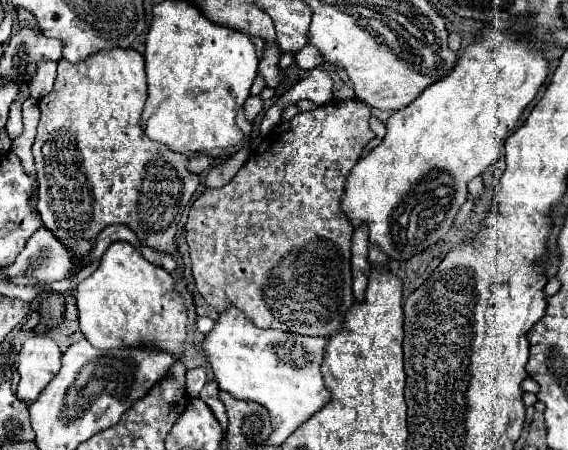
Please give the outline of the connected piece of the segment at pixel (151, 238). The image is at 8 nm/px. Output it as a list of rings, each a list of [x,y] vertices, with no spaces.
[[[115,48],[113,52],[99,52],[97,56],[89,56],[89,60],[85,60],[85,64],[69,64],[65,58],[59,62],[59,74],[55,80],[55,86],[51,90],[51,94],[39,101],[40,118],[37,124],[37,138],[33,144],[33,156],[35,156],[35,166],[37,166],[37,174],[39,174],[39,216],[43,220],[43,226],[49,228],[53,232],[53,236],[63,242],[65,248],[69,248],[69,252],[73,254],[73,258],[85,262],[89,258],[89,252],[95,246],[95,238],[99,236],[99,232],[111,224],[123,224],[127,228],[131,228],[135,232],[135,236],[139,238],[139,242],[143,246],[149,246],[153,250],[165,252],[169,256],[173,256],[173,260],[177,262],[177,270],[179,276],[185,280],[185,272],[183,272],[183,258],[179,254],[179,248],[175,244],[175,232],[177,232],[177,224],[179,218],[185,210],[185,206],[189,204],[191,196],[195,194],[195,190],[199,188],[199,176],[187,172],[187,158],[185,156],[177,156],[177,152],[169,152],[169,148],[165,148],[165,144],[157,144],[153,140],[149,140],[145,136],[145,132],[139,126],[139,116],[143,112],[147,100],[147,76],[145,76],[145,62],[143,56],[135,50],[123,50],[123,48]]]

